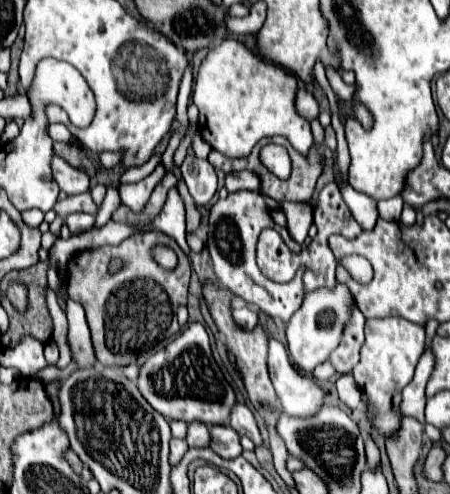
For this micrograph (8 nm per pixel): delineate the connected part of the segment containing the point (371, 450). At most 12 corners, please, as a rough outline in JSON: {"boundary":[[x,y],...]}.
{"boundary":[[369,438],[366,447],[366,459],[370,469],[380,463],[380,451]]}

